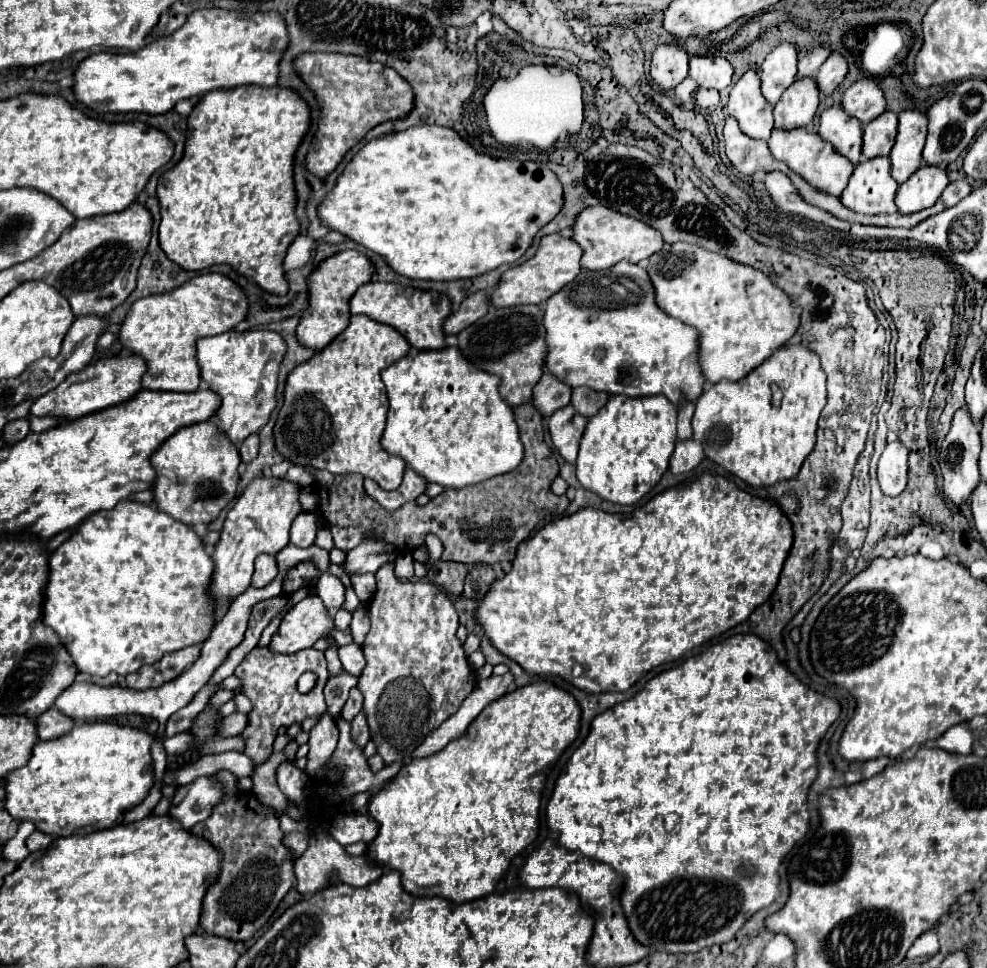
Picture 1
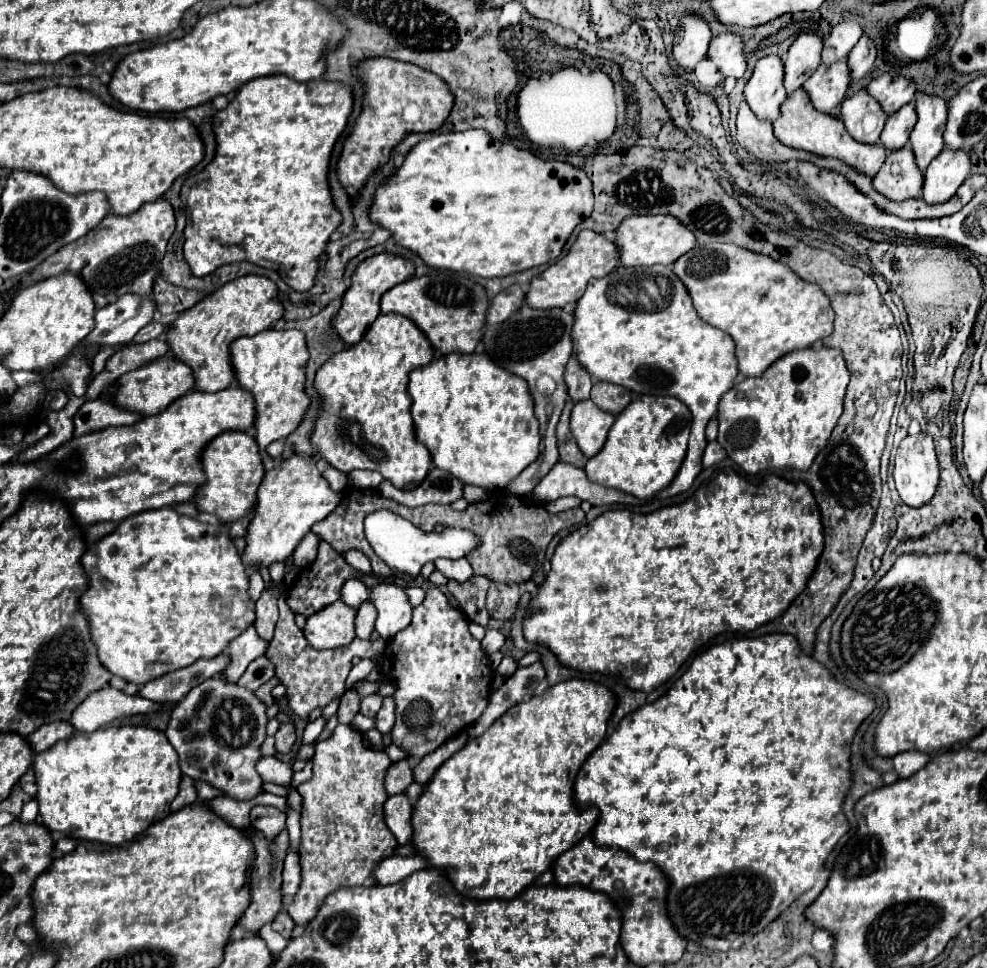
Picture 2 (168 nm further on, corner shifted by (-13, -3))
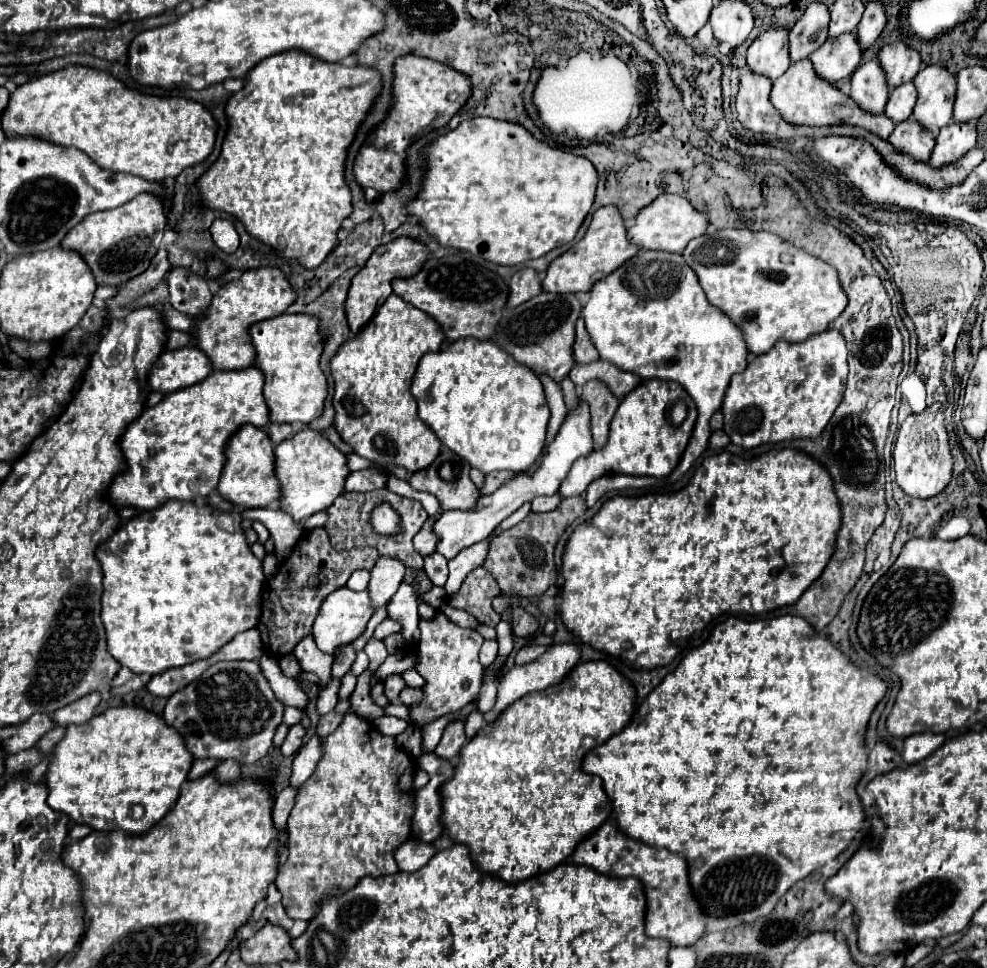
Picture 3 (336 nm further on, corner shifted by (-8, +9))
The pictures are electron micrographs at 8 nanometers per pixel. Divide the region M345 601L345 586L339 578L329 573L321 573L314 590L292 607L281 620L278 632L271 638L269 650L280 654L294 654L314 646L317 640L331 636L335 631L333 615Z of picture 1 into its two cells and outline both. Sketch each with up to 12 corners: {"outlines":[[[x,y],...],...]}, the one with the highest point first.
{"outlines":[[[321,573],[314,591],[335,614],[345,601],[339,578]],[[316,591],[292,607],[269,650],[294,654],[335,631]]]}

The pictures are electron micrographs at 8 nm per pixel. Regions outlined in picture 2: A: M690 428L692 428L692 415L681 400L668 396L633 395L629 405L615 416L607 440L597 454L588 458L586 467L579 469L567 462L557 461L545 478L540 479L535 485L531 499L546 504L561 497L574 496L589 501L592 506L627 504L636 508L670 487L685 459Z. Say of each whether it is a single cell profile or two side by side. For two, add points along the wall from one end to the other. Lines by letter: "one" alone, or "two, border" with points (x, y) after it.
A: two, border (584, 469), (586, 476), (592, 482), (621, 490), (641, 502)

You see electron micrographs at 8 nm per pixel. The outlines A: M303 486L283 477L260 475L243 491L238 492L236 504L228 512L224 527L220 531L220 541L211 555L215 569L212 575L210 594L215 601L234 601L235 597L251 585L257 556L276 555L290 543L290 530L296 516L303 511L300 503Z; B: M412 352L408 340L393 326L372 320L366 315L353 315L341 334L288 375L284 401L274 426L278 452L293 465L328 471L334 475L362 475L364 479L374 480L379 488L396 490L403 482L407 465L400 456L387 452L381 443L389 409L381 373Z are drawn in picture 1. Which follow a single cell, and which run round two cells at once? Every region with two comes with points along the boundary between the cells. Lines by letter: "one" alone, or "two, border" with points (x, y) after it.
A: one
B: one

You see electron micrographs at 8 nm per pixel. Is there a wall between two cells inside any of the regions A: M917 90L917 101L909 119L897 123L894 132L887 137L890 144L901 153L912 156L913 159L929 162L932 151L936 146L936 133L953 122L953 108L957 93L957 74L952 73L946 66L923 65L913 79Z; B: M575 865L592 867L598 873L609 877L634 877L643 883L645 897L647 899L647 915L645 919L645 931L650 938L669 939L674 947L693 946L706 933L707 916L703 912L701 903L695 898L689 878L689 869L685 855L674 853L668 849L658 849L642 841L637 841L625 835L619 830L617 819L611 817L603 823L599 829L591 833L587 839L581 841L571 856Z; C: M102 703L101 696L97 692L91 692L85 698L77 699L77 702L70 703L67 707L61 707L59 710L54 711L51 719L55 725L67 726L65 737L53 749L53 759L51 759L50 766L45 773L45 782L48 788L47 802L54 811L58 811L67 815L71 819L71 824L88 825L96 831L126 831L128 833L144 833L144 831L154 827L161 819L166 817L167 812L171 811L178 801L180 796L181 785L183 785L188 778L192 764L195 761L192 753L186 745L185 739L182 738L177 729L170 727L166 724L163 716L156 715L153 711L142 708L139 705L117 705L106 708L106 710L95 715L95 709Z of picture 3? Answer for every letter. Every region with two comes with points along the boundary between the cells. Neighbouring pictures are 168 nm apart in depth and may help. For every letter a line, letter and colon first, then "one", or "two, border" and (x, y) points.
A: two, border (911, 116), (923, 126), (935, 133)
B: one
C: two, border (93, 713), (88, 720), (67, 726)

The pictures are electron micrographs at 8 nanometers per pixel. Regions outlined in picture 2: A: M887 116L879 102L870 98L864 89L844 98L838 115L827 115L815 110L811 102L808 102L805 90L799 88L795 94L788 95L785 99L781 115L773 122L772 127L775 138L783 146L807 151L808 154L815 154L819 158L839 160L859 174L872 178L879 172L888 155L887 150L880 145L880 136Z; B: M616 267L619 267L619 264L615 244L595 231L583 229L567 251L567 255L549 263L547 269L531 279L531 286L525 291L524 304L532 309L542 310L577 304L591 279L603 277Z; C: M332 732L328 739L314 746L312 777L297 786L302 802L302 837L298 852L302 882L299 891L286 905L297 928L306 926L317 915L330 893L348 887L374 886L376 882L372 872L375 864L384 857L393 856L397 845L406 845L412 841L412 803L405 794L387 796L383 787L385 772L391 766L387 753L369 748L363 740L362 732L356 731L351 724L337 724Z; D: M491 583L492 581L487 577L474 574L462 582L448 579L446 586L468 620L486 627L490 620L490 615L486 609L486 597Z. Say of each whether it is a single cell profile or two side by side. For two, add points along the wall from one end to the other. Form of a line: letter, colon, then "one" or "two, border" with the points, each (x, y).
A: two, border (838, 114), (846, 132), (853, 139), (867, 144), (879, 144)
B: one
C: two, border (388, 796), (384, 804), (383, 819), (398, 844)
D: one

